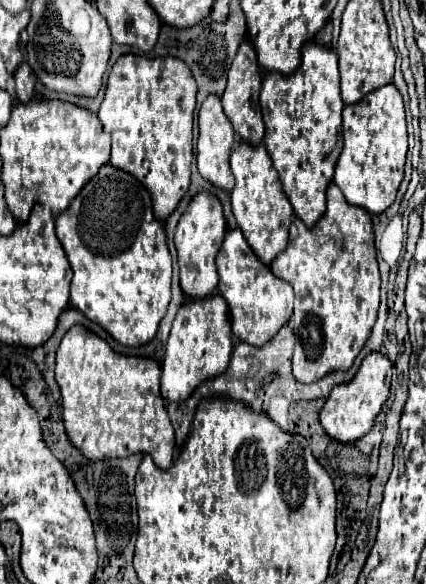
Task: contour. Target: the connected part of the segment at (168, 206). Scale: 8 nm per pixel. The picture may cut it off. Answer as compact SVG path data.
M122 55L108 77L106 95L98 111L104 131L112 135L110 165L134 175L152 195L154 215L166 221L190 187L192 115L196 83L180 59Z

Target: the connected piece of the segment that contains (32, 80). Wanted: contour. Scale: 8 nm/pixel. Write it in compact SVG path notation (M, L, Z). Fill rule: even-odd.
M20 63L20 67L14 73L16 81L16 97L20 103L28 103L34 97L34 85L36 85L36 75L28 67L28 63Z

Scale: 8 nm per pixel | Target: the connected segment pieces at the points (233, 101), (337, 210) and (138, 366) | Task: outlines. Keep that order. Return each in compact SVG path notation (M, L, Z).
M244 41L228 69L228 83L226 83L226 89L220 99L222 99L224 113L230 119L238 137L254 147L264 141L264 121L260 115L260 101L258 101L260 85L262 85L262 71L260 71L258 59L256 59L256 49L252 47L250 41Z
M332 183L328 187L328 209L320 219L320 225L308 229L302 221L294 221L290 227L288 247L272 261L270 271L294 287L296 305L290 321L296 335L296 347L292 355L294 377L300 383L314 383L326 373L348 371L370 337L380 305L380 273L370 213L362 207L346 203L342 191Z
M72 327L56 351L56 383L62 389L62 421L66 435L84 457L100 461L146 453L160 469L168 469L172 465L174 429L160 395L160 365L154 359L118 355L98 335L84 327Z

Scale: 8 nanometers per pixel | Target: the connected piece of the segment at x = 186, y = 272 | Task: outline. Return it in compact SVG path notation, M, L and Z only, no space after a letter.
M198 193L184 211L184 215L180 217L174 235L174 245L178 251L178 267L180 267L180 287L192 299L204 299L216 291L218 271L214 259L222 247L224 235L226 235L226 219L218 197L212 193Z

